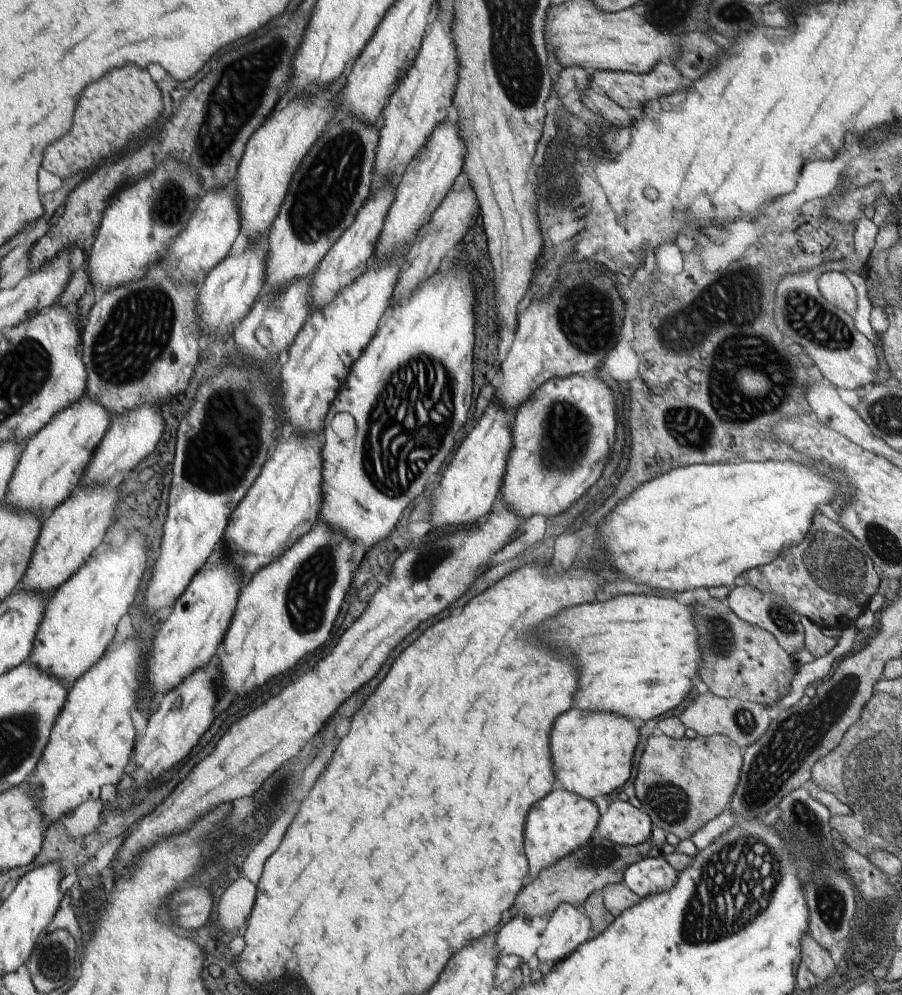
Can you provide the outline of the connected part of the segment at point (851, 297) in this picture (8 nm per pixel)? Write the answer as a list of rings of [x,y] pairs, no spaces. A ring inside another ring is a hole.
[[[838,271],[822,273],[817,285],[826,300],[854,317],[856,312],[856,289],[844,273]]]

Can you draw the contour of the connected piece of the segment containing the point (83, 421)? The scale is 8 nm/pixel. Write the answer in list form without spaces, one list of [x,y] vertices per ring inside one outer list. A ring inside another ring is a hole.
[[[84,395],[76,404],[56,415],[44,430],[38,431],[28,441],[4,500],[7,505],[45,517],[80,486],[85,468],[111,424],[110,413],[97,402]]]

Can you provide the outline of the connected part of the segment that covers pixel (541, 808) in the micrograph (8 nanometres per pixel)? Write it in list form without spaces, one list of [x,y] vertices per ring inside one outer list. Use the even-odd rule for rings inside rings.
[[[564,788],[551,790],[542,800],[535,802],[534,808],[528,812],[524,829],[525,855],[529,868],[527,880],[533,880],[543,868],[552,866],[557,860],[590,842],[599,818],[600,813],[594,802]]]

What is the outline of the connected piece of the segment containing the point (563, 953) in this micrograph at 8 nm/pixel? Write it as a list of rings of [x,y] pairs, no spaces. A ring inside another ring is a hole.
[[[560,903],[541,932],[541,945],[536,952],[540,962],[553,965],[572,954],[583,942],[592,938],[591,918],[582,906]]]

